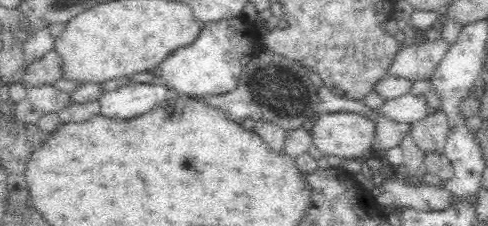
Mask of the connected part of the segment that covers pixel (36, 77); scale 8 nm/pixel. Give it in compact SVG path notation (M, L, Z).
M54 51L47 52L42 59L27 68L28 74L24 85L32 87L52 86L56 80L64 78L63 57Z

